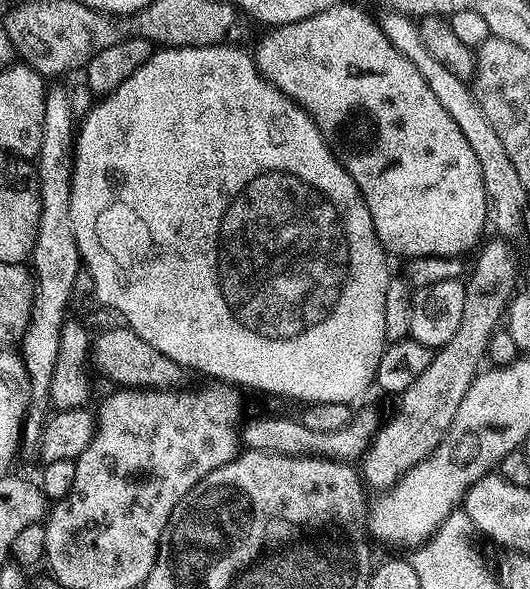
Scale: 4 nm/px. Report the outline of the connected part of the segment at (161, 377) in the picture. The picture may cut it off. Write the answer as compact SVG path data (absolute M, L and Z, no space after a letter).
M120 327L120 329L107 329L99 338L97 336L90 342L90 364L95 364L105 373L109 380L119 385L127 385L132 390L161 389L164 391L179 391L184 388L183 380L189 377L188 370L179 365L169 355L161 355L157 347L145 343L141 335L133 330Z

